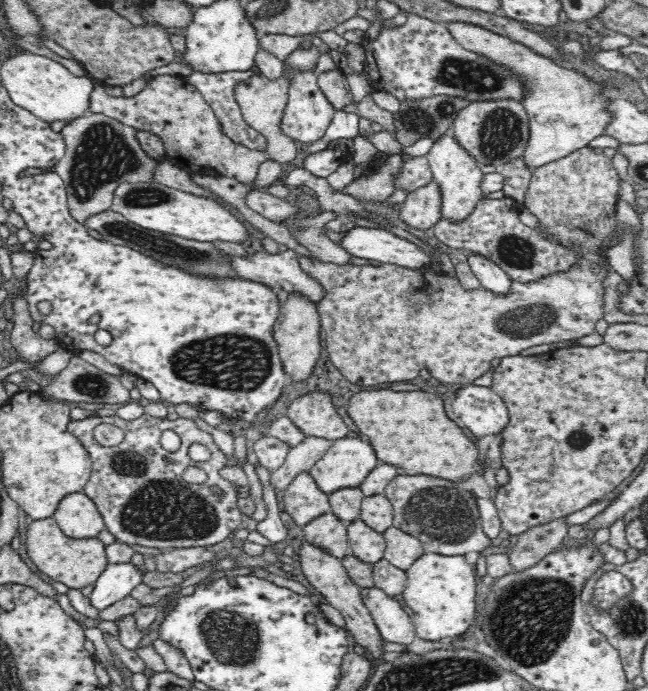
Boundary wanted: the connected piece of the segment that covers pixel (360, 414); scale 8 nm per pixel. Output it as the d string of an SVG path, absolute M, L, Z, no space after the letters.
M372 390L358 392L348 402L348 414L359 432L376 450L382 463L404 468L406 474L429 474L446 480L463 483L474 475L483 475L489 465L486 454L480 453L476 441L471 440L462 427L452 422L445 410L444 399L430 392L395 392L394 390Z

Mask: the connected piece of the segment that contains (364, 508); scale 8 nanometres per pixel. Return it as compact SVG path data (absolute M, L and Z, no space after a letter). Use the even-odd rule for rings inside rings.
M372 494L362 500L360 519L376 532L384 533L393 525L393 506L384 494Z

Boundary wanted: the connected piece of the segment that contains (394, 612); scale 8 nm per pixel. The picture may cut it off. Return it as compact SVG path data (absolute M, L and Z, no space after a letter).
M360 587L360 595L383 640L407 645L416 638L414 623L398 601L376 587Z

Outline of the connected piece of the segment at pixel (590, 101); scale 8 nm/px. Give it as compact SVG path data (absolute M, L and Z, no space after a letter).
M461 22L445 25L466 50L488 58L502 66L502 69L506 67L518 77L524 93L521 103L526 109L529 126L529 140L523 158L532 171L548 162L560 160L575 150L588 147L594 138L605 134L605 128L613 119L609 104L615 97L620 97L618 88L609 85L609 81L593 81L576 69L555 64L554 60L536 53L522 42L478 25Z

